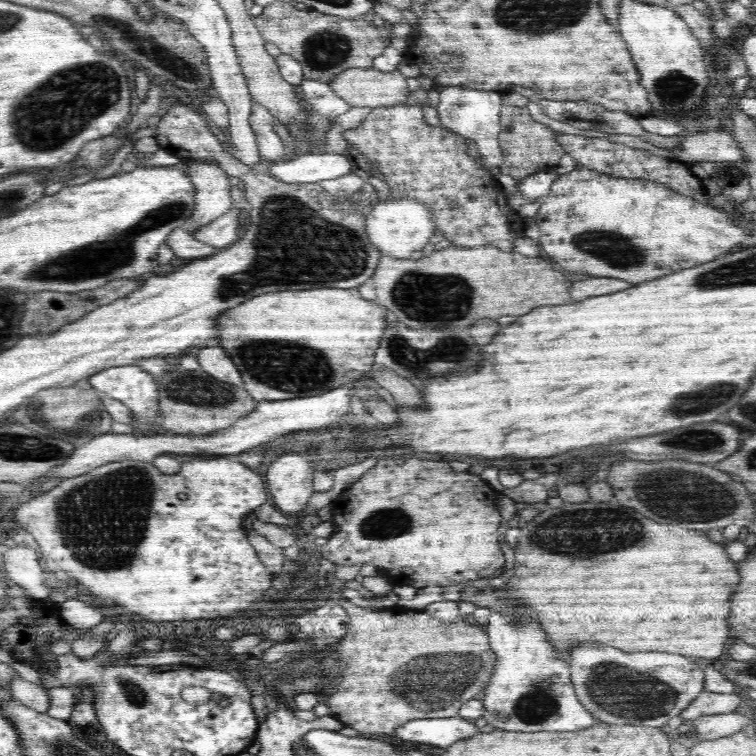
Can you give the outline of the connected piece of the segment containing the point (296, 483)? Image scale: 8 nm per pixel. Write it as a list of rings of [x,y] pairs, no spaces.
[[[284,454],[268,467],[265,481],[274,506],[292,517],[308,504],[315,493],[313,476],[316,469],[304,454]]]

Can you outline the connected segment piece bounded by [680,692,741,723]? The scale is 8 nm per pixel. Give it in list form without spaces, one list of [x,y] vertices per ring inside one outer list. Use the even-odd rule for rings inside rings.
[[[703,692],[681,714],[681,718],[688,723],[710,714],[726,714],[736,711],[741,700],[737,692],[733,694],[716,694]]]

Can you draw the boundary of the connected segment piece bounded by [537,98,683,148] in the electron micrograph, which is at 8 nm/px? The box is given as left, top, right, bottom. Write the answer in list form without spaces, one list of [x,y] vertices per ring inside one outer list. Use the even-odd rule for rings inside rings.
[[[537,98],[537,103],[543,111],[543,114],[547,114],[550,118],[558,120],[558,122],[566,122],[574,128],[580,130],[600,130],[607,132],[608,134],[629,134],[630,136],[639,136],[642,140],[646,140],[662,148],[676,148],[682,144],[683,136],[660,136],[656,133],[650,133],[647,131],[643,121],[633,117],[628,112],[618,112],[608,110],[602,105],[596,105],[594,103],[588,103],[588,101],[569,101],[569,100],[548,100]]]

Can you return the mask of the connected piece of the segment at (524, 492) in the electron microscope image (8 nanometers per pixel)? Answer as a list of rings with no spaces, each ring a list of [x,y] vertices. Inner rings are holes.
[[[548,474],[548,476],[542,475],[538,477],[536,480],[524,479],[522,481],[522,484],[519,484],[514,488],[504,488],[503,492],[504,492],[504,495],[508,496],[508,498],[512,498],[512,500],[516,500],[516,502],[526,502],[526,503],[535,504],[537,502],[546,501],[547,498],[550,498],[550,496],[547,493],[547,490],[550,490],[550,488],[556,489],[554,484],[556,484],[558,480],[562,480],[562,477],[567,477],[567,476],[568,474],[566,474],[566,476],[558,476],[558,474]]]

